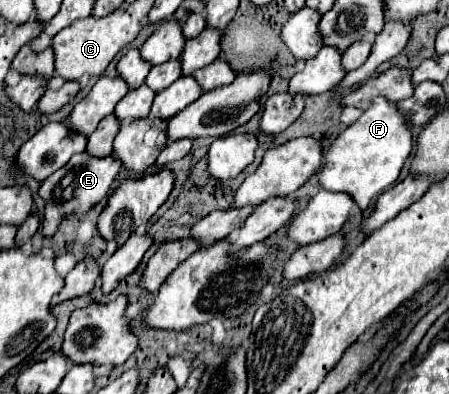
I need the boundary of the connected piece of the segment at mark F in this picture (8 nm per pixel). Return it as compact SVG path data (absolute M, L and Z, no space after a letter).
M375 97L373 105L325 151L323 167L319 173L321 187L327 191L349 193L361 209L367 209L379 193L389 189L389 185L399 179L399 173L413 151L411 129L411 115L397 109L397 103L385 97Z

